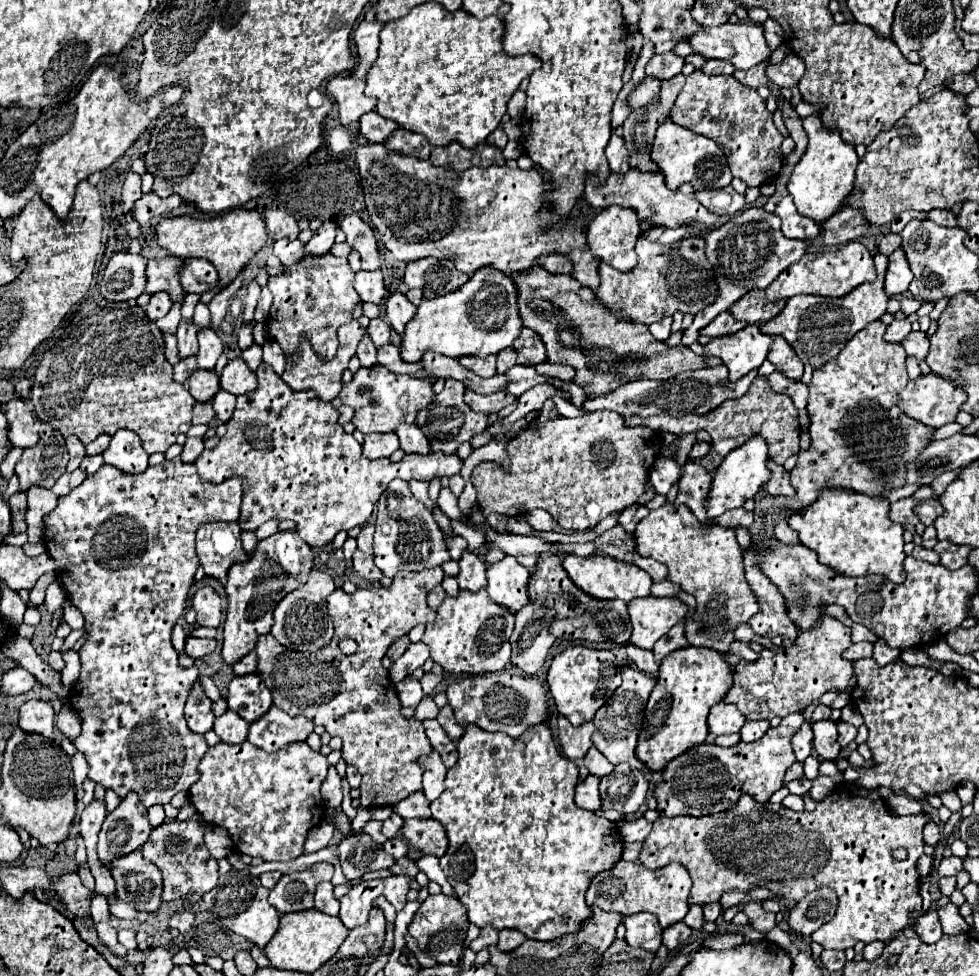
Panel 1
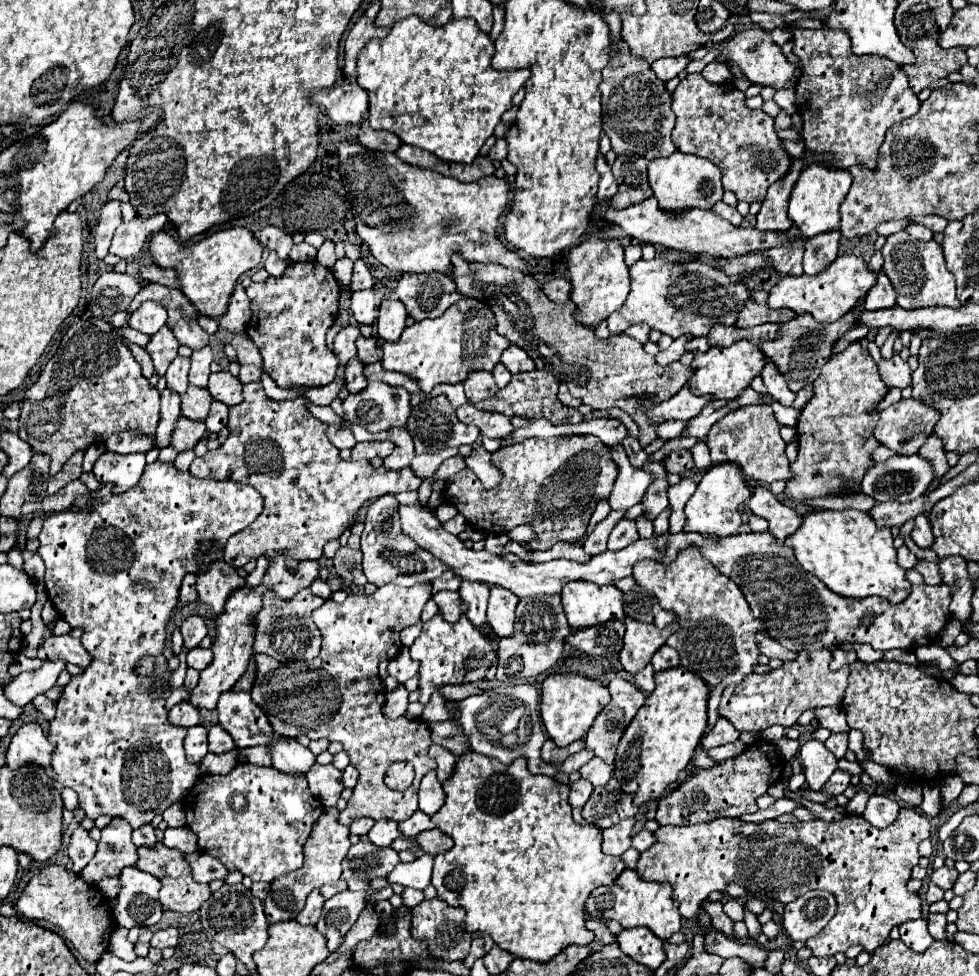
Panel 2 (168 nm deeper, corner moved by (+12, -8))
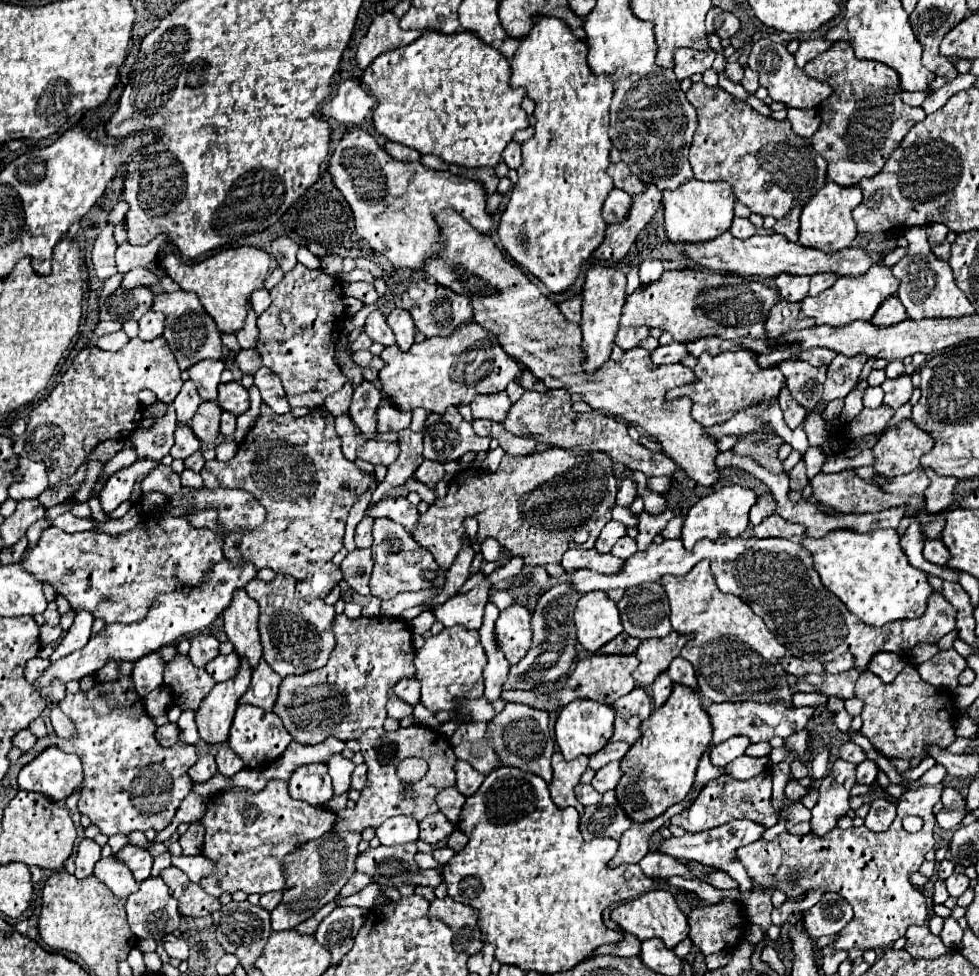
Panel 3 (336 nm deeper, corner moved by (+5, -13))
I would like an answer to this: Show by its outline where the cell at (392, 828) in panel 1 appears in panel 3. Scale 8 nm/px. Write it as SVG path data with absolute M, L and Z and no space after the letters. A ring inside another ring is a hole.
M404 815L390 817L376 829L376 837L380 839L382 845L388 847L418 841L418 821Z

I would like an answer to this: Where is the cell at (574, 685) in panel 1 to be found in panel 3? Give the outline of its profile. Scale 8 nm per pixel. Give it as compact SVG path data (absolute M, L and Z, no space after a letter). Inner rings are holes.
M578 699L566 705L560 711L560 717L556 721L556 743L566 759L576 759L578 755L594 755L602 751L602 747L612 739L614 735L614 709L610 705L602 705L590 699Z

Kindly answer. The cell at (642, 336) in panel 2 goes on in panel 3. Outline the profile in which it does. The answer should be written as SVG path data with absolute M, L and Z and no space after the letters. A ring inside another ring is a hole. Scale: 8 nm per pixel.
M620 327L616 333L616 345L622 351L628 351L628 349L634 349L646 337L648 337L646 327Z

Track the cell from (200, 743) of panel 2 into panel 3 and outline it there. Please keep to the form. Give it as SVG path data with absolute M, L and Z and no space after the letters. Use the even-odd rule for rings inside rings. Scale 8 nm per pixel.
M204 755L198 759L198 763L188 771L192 783L204 783L216 775L216 761L212 755Z

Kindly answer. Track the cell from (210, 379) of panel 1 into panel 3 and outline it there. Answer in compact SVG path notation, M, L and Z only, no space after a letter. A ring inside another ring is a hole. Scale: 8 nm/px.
M206 401L198 407L198 413L194 415L190 427L202 443L212 443L220 435L220 415L222 409L218 409L218 405L212 401Z

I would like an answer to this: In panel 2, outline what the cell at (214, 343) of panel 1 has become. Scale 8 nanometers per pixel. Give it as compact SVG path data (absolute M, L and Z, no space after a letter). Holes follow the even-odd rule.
M199 348L199 352L191 354L191 370L189 370L189 384L195 384L199 388L207 388L209 378L209 364L213 362L211 348Z

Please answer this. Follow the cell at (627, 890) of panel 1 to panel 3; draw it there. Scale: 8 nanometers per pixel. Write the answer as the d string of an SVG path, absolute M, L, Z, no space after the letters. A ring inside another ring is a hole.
M648 891L644 895L640 895L634 901L626 901L622 905L618 905L616 909L612 909L610 913L612 921L616 921L626 933L636 935L640 941L646 939L662 939L664 945L668 949L674 949L680 941L684 941L688 937L688 921L686 915L680 911L674 895L670 891Z

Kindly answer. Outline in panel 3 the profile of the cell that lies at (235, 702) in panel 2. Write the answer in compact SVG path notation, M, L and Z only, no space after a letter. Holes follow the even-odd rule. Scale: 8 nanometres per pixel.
M238 705L236 715L234 715L234 723L230 729L228 745L244 761L246 767L270 765L272 761L276 761L284 753L284 749L290 745L290 741L292 741L292 737L290 737L290 733L286 733L282 719L276 713L268 713L260 707L254 707L254 705Z

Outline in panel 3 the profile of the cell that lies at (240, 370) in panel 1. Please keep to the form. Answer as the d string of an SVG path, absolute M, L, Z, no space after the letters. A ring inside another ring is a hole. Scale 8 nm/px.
M232 381L232 383L220 383L220 387L218 387L218 405L224 411L234 413L238 417L250 405L248 391L240 383L236 383L236 381Z

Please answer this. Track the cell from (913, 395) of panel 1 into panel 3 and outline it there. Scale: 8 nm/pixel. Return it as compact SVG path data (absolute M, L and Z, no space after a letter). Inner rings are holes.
M906 419L900 425L896 425L894 429L882 433L882 437L878 439L878 443L874 445L874 449L872 449L872 453L876 457L876 461L872 465L874 473L878 473L880 477L884 477L886 481L892 481L898 475L906 475L906 473L918 469L920 457L924 453L928 453L932 449L932 445L934 445L934 441L930 439L930 435L926 435L922 429L918 429L912 423L912 419Z

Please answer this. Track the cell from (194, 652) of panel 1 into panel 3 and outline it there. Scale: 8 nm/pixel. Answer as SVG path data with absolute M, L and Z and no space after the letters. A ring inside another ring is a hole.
M236 653L220 655L220 657L216 657L214 661L210 661L210 663L206 665L206 671L208 671L208 673L212 675L212 679L218 681L218 683L222 683L222 681L226 681L226 679L230 679L230 677L236 677L238 669L240 669L240 657L238 657Z

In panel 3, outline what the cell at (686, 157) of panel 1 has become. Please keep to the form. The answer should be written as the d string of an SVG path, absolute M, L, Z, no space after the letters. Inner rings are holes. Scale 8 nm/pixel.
M692 179L674 191L664 191L662 205L668 239L672 243L704 243L726 233L730 229L730 221L734 219L734 201L736 197L726 181L704 183Z

